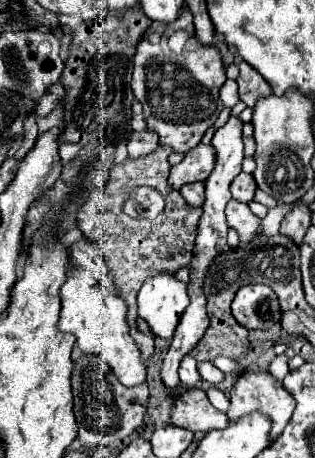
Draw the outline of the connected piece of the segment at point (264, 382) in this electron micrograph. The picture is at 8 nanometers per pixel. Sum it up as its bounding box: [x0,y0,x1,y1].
[228,370,294,442]

